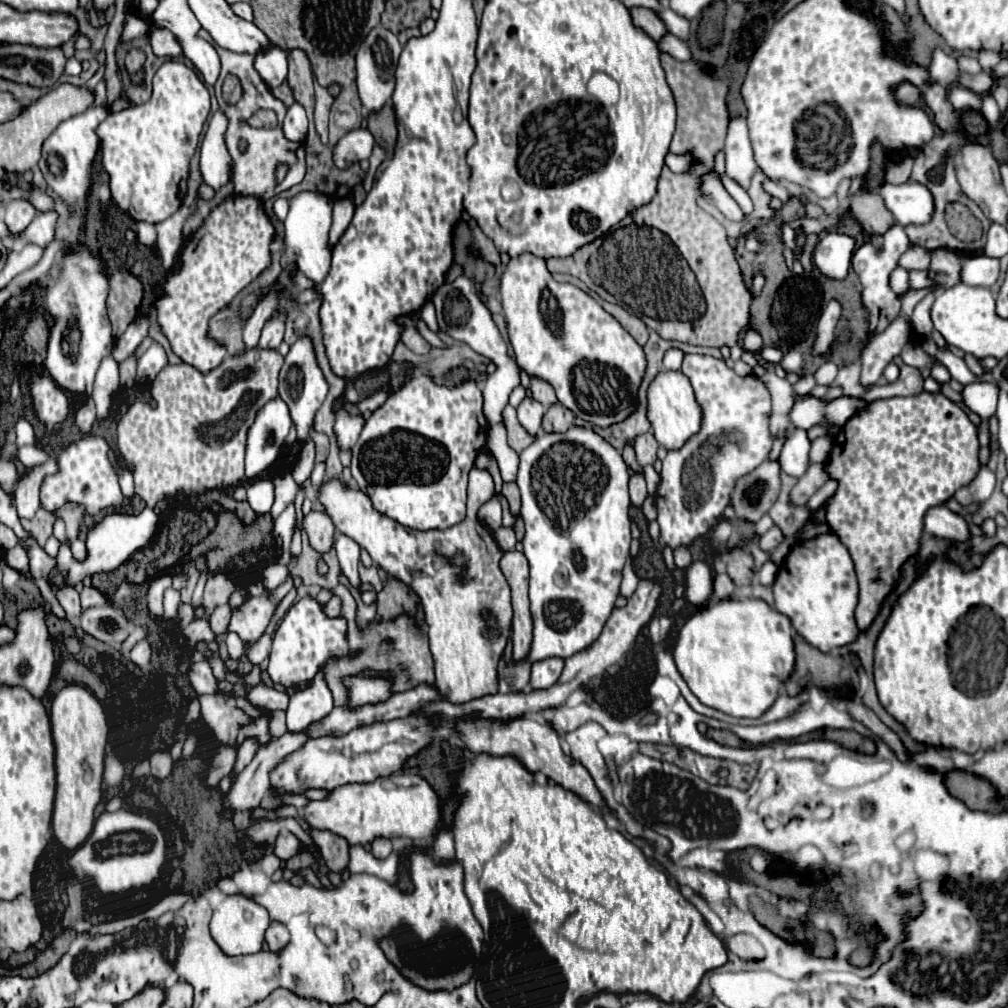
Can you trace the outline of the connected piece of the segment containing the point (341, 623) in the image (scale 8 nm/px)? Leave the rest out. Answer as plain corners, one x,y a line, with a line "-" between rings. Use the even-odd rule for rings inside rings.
305,596
297,600
285,618
281,620
275,636
273,636
273,648
269,654
267,672
277,686
295,686
297,690
303,690
309,686
309,682
315,678
317,672
325,670
325,664
329,658
341,658
347,654
347,620
343,616
329,618
323,612
323,606
313,598

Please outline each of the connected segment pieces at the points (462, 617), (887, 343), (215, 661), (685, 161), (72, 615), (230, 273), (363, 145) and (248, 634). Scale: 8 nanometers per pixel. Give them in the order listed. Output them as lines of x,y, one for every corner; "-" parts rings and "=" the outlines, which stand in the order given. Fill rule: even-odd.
473,468
469,472
469,496
467,496
467,516
461,524
451,526
447,530
411,530
395,520
389,520
387,516
381,516
371,504
371,500
361,490
351,490
339,480
325,482
319,492
319,500
325,504
329,518
333,520
335,528
349,538
353,538
361,548
369,552
373,562
387,572
387,576
407,584
421,600
425,608
425,626
427,626
427,638
429,648
433,654
435,664
435,682
433,686
441,692
443,700
451,704
465,704
469,700
495,694
497,692
497,664
499,658
509,642
511,636
511,590
509,584
499,568
499,560
503,556
501,548
497,548
491,532
481,526
477,518
477,510
493,498
493,478
485,470
-
457,558
465,558
465,566
457,566
=
917,290
917,292
907,292
903,296
903,306
901,306
901,314
899,318
879,336
873,336
871,342
863,348
861,352
861,364
863,364
863,372
859,382
863,386
871,386
879,380
879,376
883,374
883,368
901,354
903,346
909,342
911,336
911,312
915,308
915,304
927,294
927,290
=
213,646
213,654
209,656
209,666
211,666
211,670
213,670
213,676
221,682
221,680
225,680
225,674
227,674
227,670
225,670
225,664
223,664
223,660
221,660
221,656
219,656
219,652
217,652
217,646
=
667,154
665,158
665,164
671,172
683,172
689,168
689,162
691,162
691,156
675,156
675,154
=
53,586
53,592
59,600
59,604
63,606
63,610
67,612
67,618
71,622
79,622
81,616
81,604
79,604
79,594
75,588
71,586
=
237,194
227,198
225,202
221,202
205,218
203,230
209,236
203,236
203,240
199,240
195,244
195,234
197,232
193,232
189,236
189,240
185,242
185,248
181,252
181,266
167,278
167,282
165,282
165,296
161,296
157,300
157,308
159,308
159,324
163,328
163,334
169,338
173,352
183,362
187,362
193,368
197,368
199,372
209,372
209,370
217,368
217,364
221,364
221,360
227,356
227,352
215,340
207,338
207,320
213,314
217,314
225,304
229,304
251,280
255,280
271,264
269,242
273,240
275,230
273,230
269,218
265,216
265,210
263,210
259,198
237,196
=
353,130
347,132
335,146
333,146
333,162
337,168
349,168
349,164
361,162
371,156
373,150
373,136
369,130
=
289,578
283,582
277,590
273,590
269,596
263,594
263,584
251,584
249,588
249,600
233,610
233,618
229,624
229,630
237,632
239,638
249,646
261,638
267,624
273,618
273,612
277,604
283,600
283,596
293,588
293,580

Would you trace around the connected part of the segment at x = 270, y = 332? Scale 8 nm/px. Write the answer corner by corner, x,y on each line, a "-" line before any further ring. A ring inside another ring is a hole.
273,314
271,320
267,320
265,328
261,330
259,348
273,348
277,350
283,342
283,330
285,330
285,314

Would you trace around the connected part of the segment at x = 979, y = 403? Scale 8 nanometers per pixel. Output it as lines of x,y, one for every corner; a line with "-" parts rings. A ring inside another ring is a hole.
991,382
969,384
963,390
963,402
983,420
989,420
997,410
997,386

